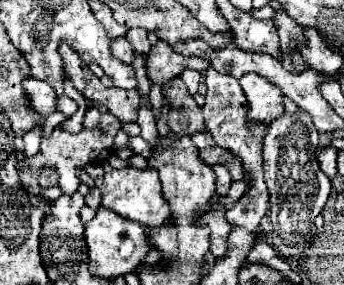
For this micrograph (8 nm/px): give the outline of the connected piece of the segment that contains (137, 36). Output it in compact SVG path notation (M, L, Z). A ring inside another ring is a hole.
M130 29L128 33L126 33L126 39L130 41L130 45L136 49L136 51L150 51L150 41L148 41L148 37L146 37L148 33L144 31L144 29Z

